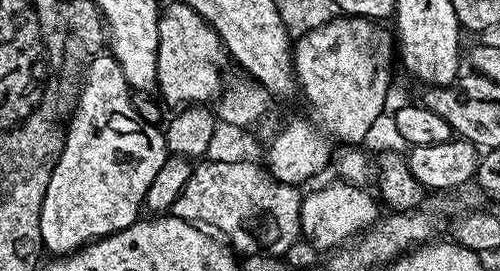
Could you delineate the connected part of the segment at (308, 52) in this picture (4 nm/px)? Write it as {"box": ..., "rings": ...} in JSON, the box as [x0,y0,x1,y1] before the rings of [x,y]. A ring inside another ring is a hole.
{"box":[266,17,388,185],"rings":[[[337,17],[322,25],[320,28],[316,28],[313,31],[306,32],[305,35],[297,38],[294,43],[294,66],[296,69],[296,82],[298,84],[299,94],[304,94],[304,99],[308,102],[308,111],[312,114],[312,123],[308,119],[292,119],[276,136],[272,139],[272,144],[266,147],[266,155],[268,151],[268,160],[266,160],[266,166],[271,171],[278,181],[283,183],[291,183],[293,185],[304,185],[311,175],[316,175],[324,166],[329,163],[333,158],[332,155],[332,143],[328,140],[328,135],[332,139],[341,139],[342,142],[348,143],[344,145],[360,145],[360,142],[368,135],[368,130],[376,123],[376,118],[384,111],[384,102],[388,99],[388,35],[383,31],[383,26],[377,25],[371,19],[358,19],[355,17]]]}

